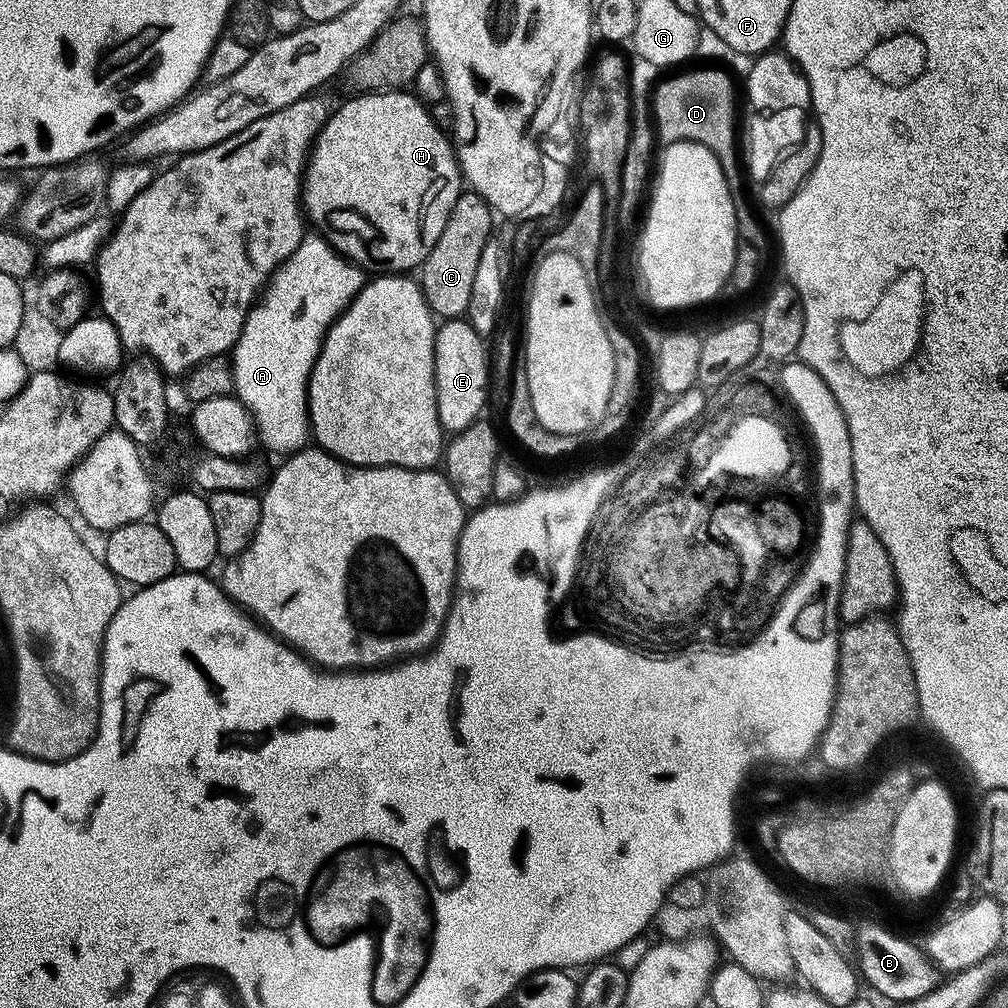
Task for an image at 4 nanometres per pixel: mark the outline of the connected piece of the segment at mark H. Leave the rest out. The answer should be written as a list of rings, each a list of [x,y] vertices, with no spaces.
[[[387,90],[387,91],[377,91],[377,92],[365,92],[363,94],[353,95],[353,100],[348,100],[340,109],[333,111],[328,117],[328,121],[323,124],[320,128],[320,133],[316,136],[316,140],[312,143],[312,150],[308,153],[308,162],[304,165],[304,182],[302,185],[302,211],[310,221],[311,227],[312,224],[317,233],[323,236],[325,240],[328,241],[328,244],[333,250],[340,253],[341,256],[351,262],[351,264],[358,265],[359,268],[364,269],[365,273],[368,274],[408,274],[413,270],[419,269],[421,264],[426,262],[426,258],[430,254],[430,250],[434,250],[434,242],[438,242],[439,236],[442,234],[442,230],[446,226],[446,218],[450,218],[450,210],[454,210],[454,202],[458,202],[462,191],[462,177],[460,175],[460,165],[456,162],[456,154],[452,146],[451,139],[446,135],[445,129],[444,132],[439,128],[438,125],[432,121],[432,116],[428,113],[428,108],[419,100],[416,96],[411,96],[408,93],[408,90]]]

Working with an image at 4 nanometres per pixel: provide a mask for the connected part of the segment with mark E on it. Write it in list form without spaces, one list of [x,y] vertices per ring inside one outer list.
[[[467,319],[443,321],[436,330],[434,366],[436,367],[436,405],[440,426],[448,434],[466,430],[466,426],[481,419],[483,412],[480,411],[486,408],[490,352],[486,347],[485,337],[478,335]]]

